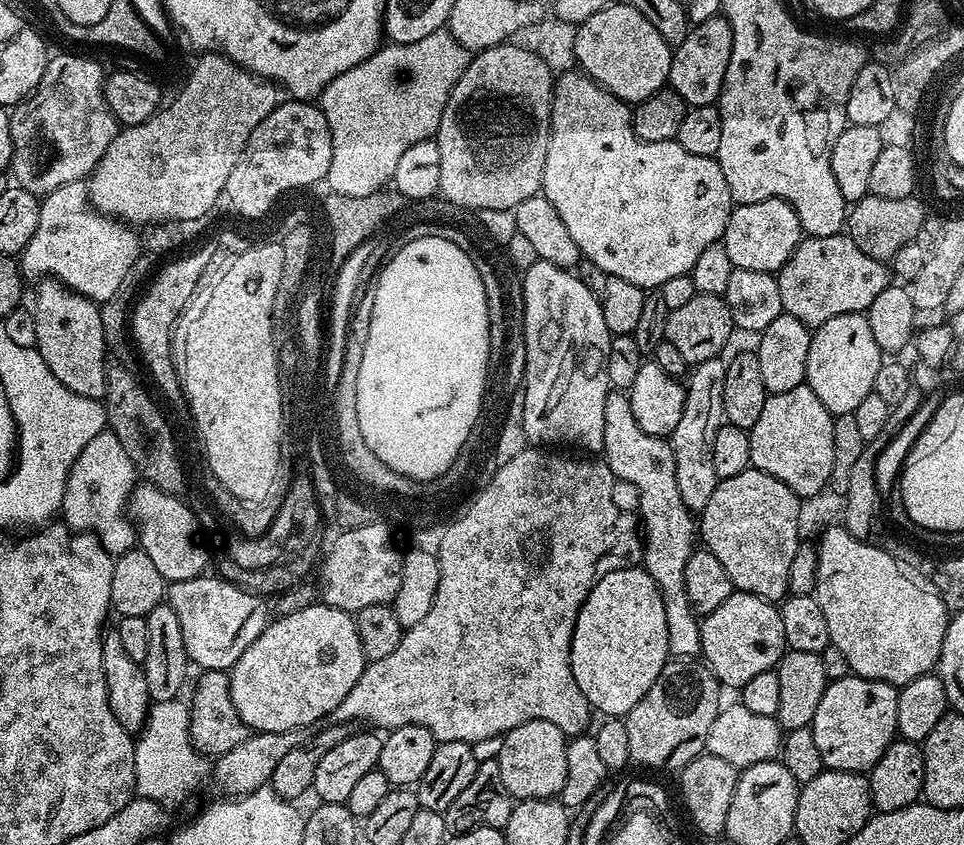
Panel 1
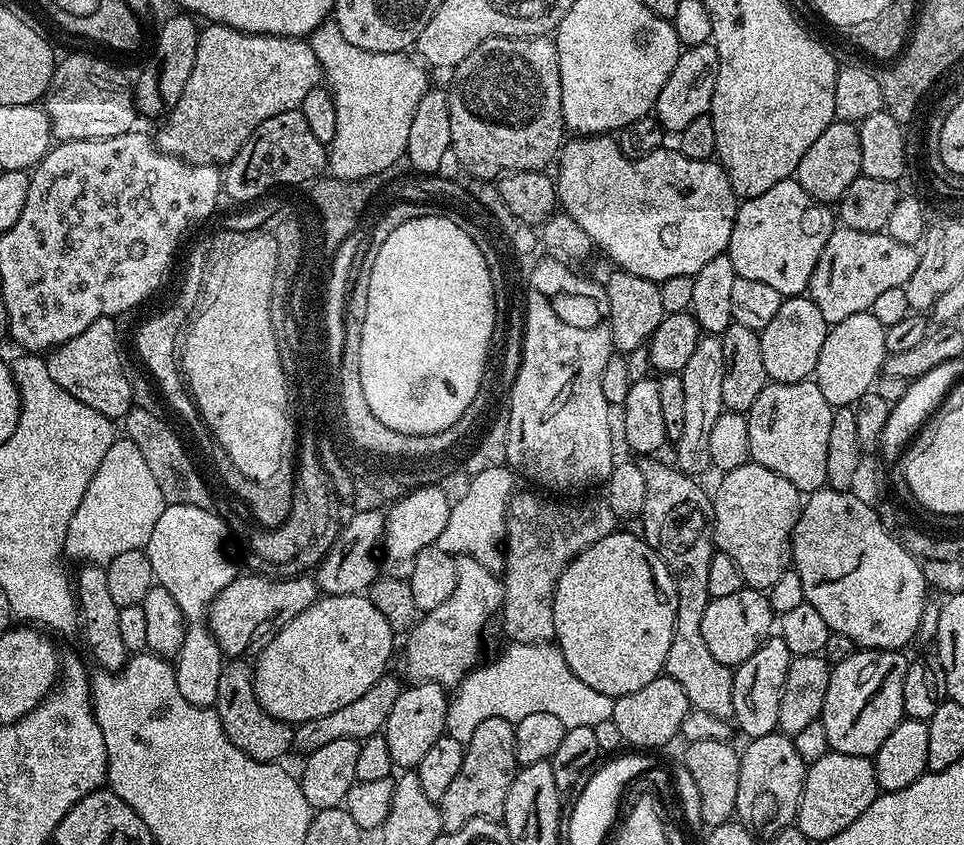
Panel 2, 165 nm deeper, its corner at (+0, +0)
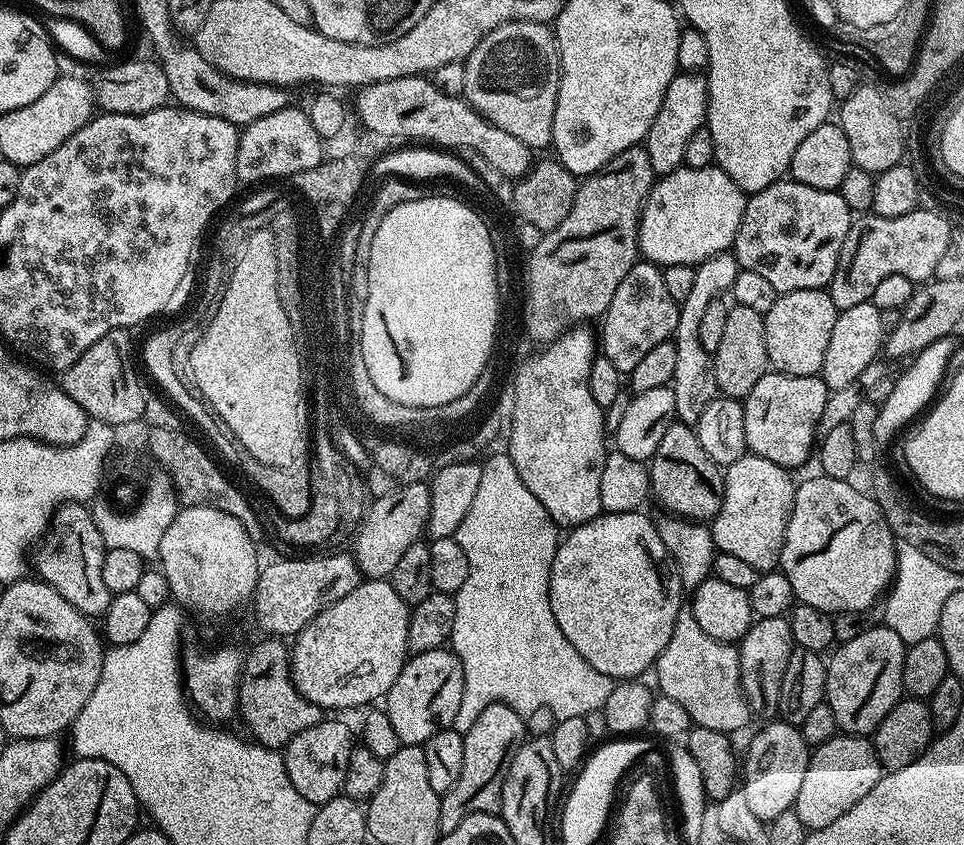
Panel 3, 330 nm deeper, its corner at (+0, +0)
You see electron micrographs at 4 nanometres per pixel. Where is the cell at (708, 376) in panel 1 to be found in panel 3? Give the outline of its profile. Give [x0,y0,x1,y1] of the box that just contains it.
[670,251,742,426]

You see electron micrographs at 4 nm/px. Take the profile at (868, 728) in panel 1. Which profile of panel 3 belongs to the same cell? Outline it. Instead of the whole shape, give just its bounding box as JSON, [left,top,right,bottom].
[826,626,905,737]

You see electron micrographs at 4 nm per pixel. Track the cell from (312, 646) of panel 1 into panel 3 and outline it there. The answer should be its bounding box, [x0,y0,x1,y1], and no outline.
[290,578,410,710]

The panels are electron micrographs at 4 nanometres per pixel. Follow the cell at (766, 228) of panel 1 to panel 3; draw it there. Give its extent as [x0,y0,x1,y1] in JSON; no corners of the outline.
[734,178,854,294]

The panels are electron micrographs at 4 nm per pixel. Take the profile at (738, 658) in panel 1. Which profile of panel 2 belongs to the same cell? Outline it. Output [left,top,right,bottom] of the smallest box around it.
[702,588,774,666]

